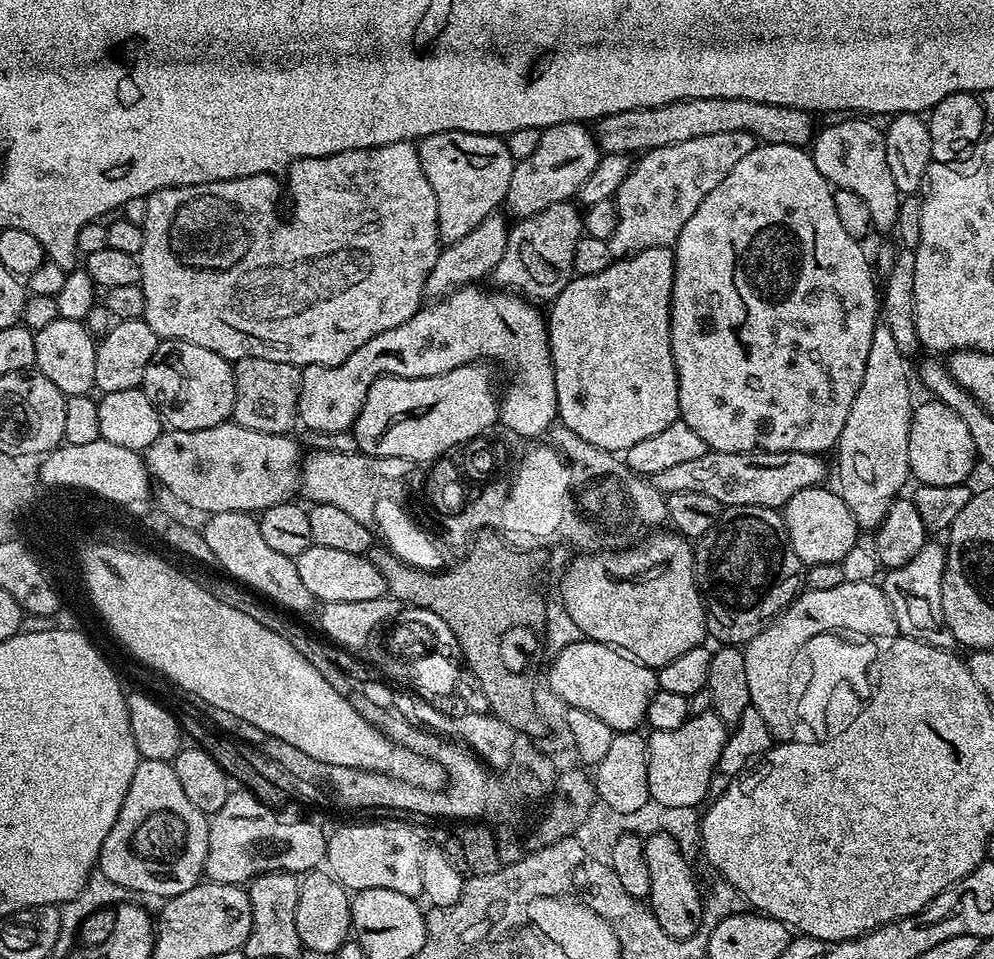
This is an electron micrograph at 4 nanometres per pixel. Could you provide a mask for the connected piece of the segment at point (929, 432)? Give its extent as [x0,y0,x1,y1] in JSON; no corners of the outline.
[909,399,978,486]

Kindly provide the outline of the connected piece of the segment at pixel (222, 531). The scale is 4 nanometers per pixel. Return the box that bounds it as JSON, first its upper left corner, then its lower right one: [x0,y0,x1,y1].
[203,512,314,612]

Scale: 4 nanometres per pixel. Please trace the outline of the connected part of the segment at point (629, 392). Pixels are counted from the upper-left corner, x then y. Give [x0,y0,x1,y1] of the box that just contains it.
[547,247,680,454]

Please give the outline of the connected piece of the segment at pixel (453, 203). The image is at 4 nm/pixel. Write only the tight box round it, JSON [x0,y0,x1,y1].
[418,132,516,245]

